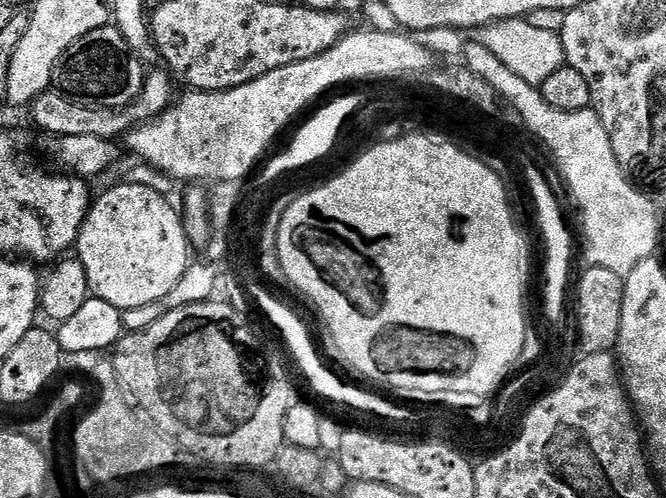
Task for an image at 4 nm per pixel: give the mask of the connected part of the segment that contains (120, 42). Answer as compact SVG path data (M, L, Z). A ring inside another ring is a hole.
M109 26L90 30L86 38L78 38L56 63L52 83L64 96L79 102L95 102L100 106L121 109L139 94L146 75L145 65L128 48L123 31Z

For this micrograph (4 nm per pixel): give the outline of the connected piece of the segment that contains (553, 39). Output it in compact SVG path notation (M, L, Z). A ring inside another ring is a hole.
M527 18L495 20L493 24L483 24L477 28L469 28L467 32L462 28L422 30L415 33L414 39L418 42L418 46L426 46L433 54L436 54L439 53L439 48L452 48L455 44L457 46L463 45L466 40L464 36L468 36L467 39L471 43L486 46L486 50L490 50L490 54L497 56L513 74L518 74L518 78L537 86L546 82L546 78L550 78L550 74L554 74L555 71L565 67L566 64L560 34L535 28Z

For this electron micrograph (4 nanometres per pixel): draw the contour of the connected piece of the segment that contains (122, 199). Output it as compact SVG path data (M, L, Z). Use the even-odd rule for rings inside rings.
M116 184L113 188L106 189L97 200L95 197L91 201L84 225L74 245L74 252L82 262L82 266L86 266L86 279L90 282L92 296L102 302L110 302L110 306L125 312L126 310L134 310L134 306L147 306L149 302L158 302L158 298L166 298L166 294L170 294L170 290L174 290L174 286L178 286L178 282L182 282L182 274L186 274L190 263L188 248L190 249L188 231L184 228L184 217L178 211L177 205L175 208L162 193L155 192L148 184Z

